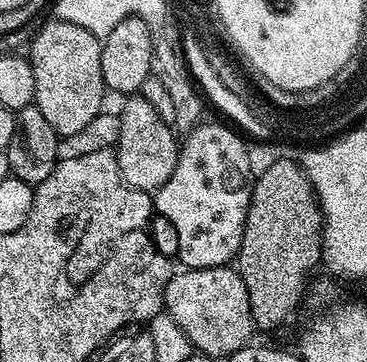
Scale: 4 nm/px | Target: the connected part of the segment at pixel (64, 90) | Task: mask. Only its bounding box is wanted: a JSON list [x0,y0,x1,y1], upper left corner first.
[28,18,108,136]

